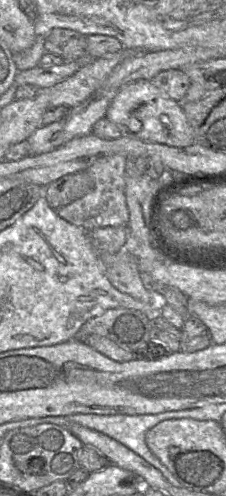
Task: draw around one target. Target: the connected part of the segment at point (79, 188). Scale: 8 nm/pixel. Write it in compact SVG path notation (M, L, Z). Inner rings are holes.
M86 169L67 174L49 183L43 190L48 204L54 209L83 197L93 187L93 180Z

